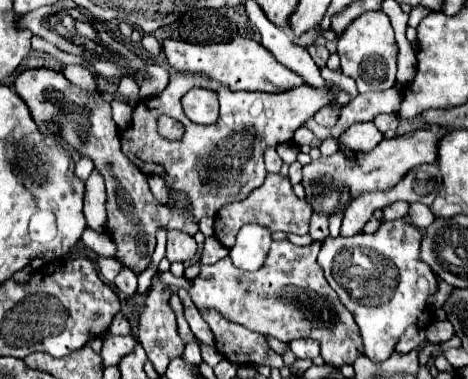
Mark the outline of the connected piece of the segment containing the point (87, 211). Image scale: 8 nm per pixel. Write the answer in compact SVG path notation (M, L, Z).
M94 170L90 178L86 180L86 192L84 192L84 216L92 230L104 232L106 222L106 190L102 176Z

